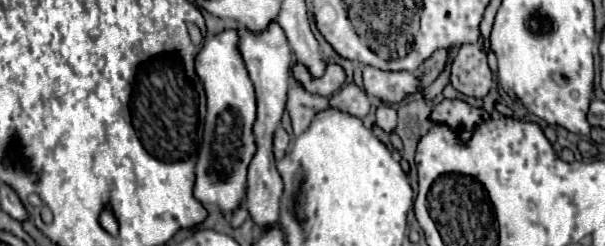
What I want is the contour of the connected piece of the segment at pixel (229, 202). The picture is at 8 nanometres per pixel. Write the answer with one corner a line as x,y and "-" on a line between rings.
227,28
207,40
195,58
195,72
205,88
207,118
193,194
205,206
219,204
223,212
233,212
245,198
247,166
255,154
253,122
257,112
255,90
239,54
239,32

